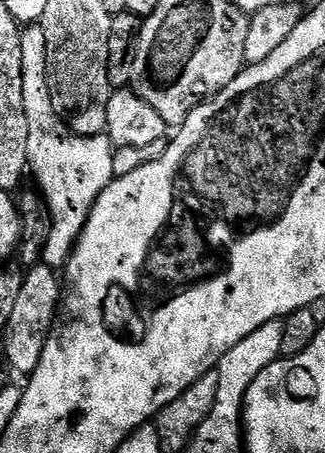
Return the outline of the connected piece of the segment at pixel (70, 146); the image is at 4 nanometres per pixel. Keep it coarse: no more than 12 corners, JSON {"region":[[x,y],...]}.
{"region":[[41,24],[21,37],[26,162],[65,268],[115,177],[106,134],[55,113]]}

